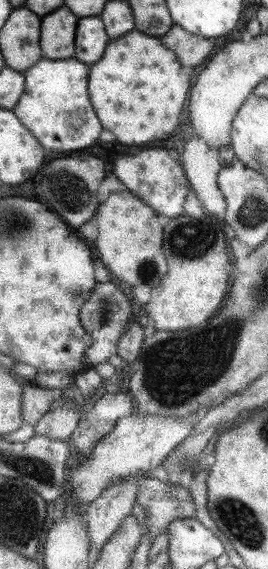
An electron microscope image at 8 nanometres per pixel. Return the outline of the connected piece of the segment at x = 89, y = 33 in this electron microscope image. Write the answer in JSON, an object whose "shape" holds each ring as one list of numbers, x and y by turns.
{"shape":[[85,18,78,19,76,25,75,38,75,57,81,62,97,62,105,50,107,44,107,36,103,32,103,24,101,18]]}

